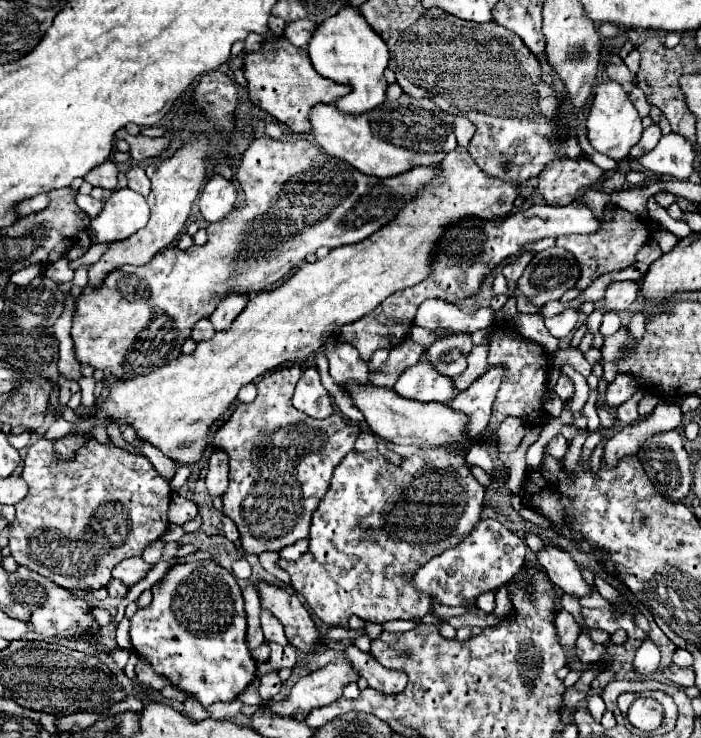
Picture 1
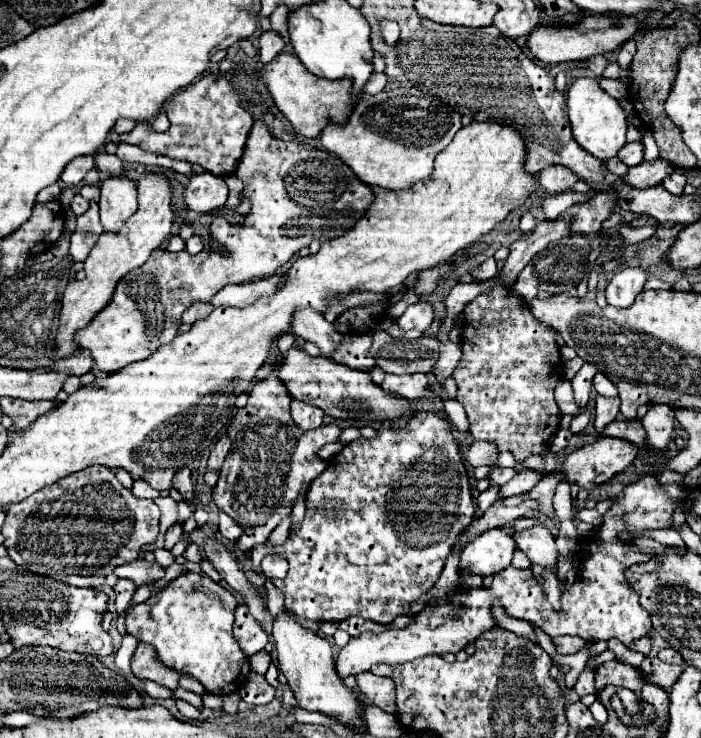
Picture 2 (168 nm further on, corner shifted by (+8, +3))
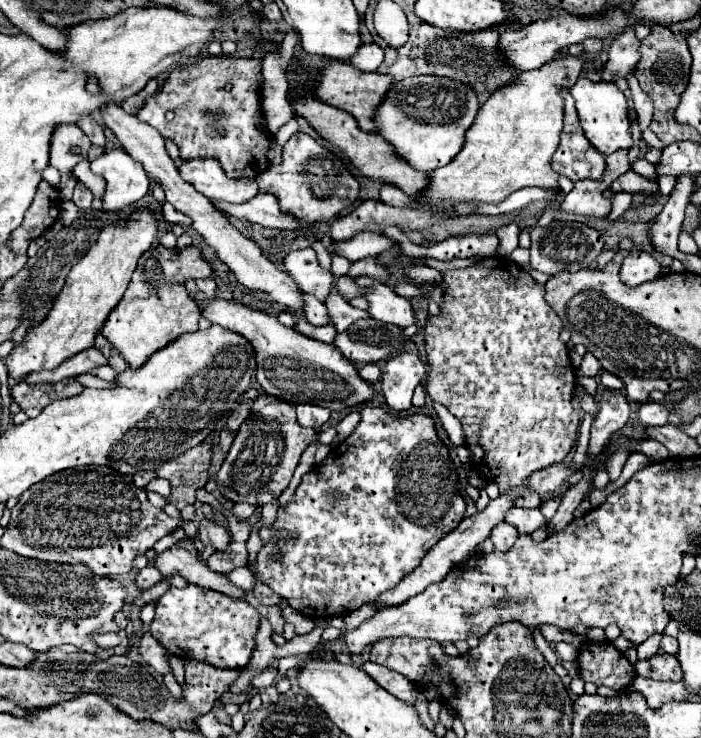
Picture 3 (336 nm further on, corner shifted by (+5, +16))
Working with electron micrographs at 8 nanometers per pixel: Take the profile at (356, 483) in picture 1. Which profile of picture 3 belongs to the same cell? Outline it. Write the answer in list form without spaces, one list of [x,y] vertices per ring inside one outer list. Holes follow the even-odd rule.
[[[362,408],[360,424],[346,438],[346,442],[334,446],[330,454],[316,464],[296,488],[294,498],[278,508],[274,528],[298,532],[296,540],[272,540],[272,528],[262,528],[262,550],[256,556],[254,566],[246,564],[254,576],[282,596],[294,610],[308,618],[332,618],[362,604],[374,602],[376,596],[394,588],[404,576],[408,576],[438,540],[452,532],[466,512],[466,502],[460,494],[460,482],[456,468],[450,460],[450,452],[438,438],[434,420],[422,410],[412,416],[390,414],[384,408]],[[370,430],[364,442],[358,442],[358,432]],[[416,460],[428,460],[422,468],[414,466]],[[268,544],[276,544],[282,560],[272,560]]]

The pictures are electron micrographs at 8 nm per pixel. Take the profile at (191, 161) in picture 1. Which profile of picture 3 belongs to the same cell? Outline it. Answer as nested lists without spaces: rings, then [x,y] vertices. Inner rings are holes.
[[[152,210],[130,212],[128,218],[120,218],[120,226],[108,224],[100,232],[98,242],[66,276],[66,284],[54,298],[46,318],[40,324],[28,326],[24,342],[6,356],[8,376],[14,382],[22,382],[24,376],[32,372],[54,370],[70,356],[94,346],[96,334],[102,330],[106,318],[122,300],[130,276],[136,270],[138,258],[154,244],[156,232],[158,220]]]

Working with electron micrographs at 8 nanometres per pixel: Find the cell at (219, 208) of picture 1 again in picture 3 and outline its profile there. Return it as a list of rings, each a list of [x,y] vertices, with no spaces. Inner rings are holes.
[[[214,158],[188,160],[178,170],[184,182],[192,184],[210,200],[242,202],[250,200],[258,192],[256,180],[230,180],[224,176],[226,172],[222,172],[222,166]]]

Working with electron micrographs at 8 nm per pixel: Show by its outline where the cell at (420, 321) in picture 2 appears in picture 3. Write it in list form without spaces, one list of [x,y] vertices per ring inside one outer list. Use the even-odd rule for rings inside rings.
[[[358,276],[356,284],[362,290],[362,296],[368,300],[366,312],[370,318],[386,324],[396,324],[400,328],[414,324],[414,312],[410,300],[398,296],[390,286],[372,280],[370,276]]]

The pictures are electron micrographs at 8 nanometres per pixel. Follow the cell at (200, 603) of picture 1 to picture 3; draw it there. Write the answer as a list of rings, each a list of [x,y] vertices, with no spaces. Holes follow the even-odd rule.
[[[188,584],[182,590],[170,586],[170,590],[158,600],[158,604],[156,604],[156,616],[154,616],[154,622],[150,624],[150,634],[168,652],[172,652],[174,656],[180,656],[184,660],[204,660],[204,662],[212,664],[214,668],[222,668],[222,670],[224,668],[244,670],[246,664],[250,662],[252,650],[256,646],[258,626],[260,626],[260,614],[248,602],[244,602],[244,600],[230,600],[228,596],[224,596],[220,592]]]

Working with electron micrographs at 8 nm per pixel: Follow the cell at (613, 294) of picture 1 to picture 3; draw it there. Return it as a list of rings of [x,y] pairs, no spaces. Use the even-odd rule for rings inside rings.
[[[632,252],[624,258],[622,262],[622,282],[628,286],[638,286],[650,280],[656,280],[662,272],[662,266],[658,264],[658,260],[648,254],[648,252]]]

